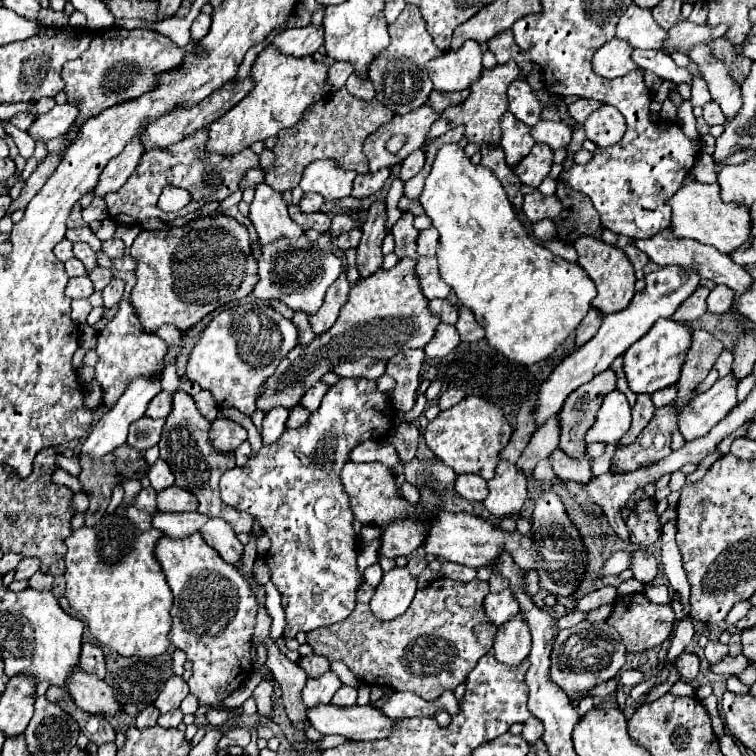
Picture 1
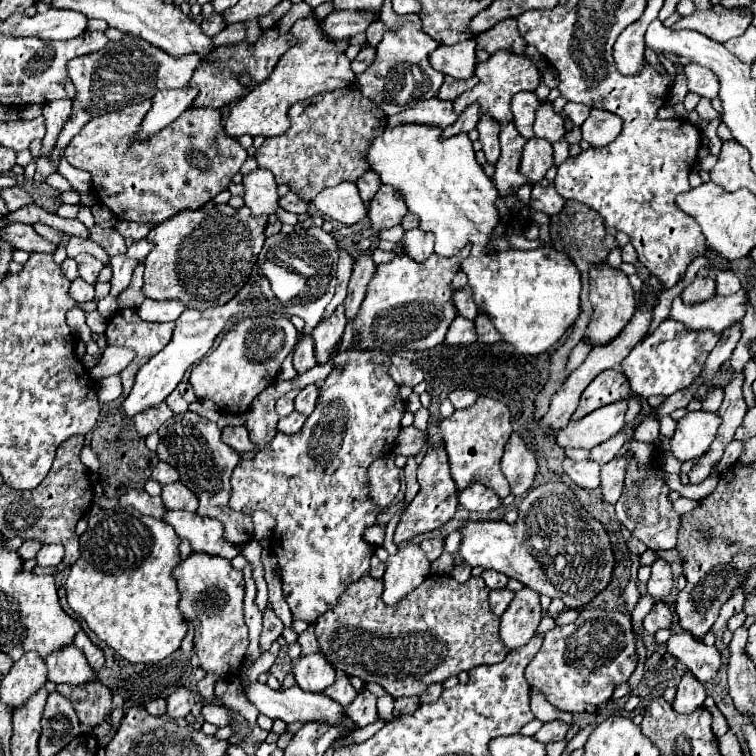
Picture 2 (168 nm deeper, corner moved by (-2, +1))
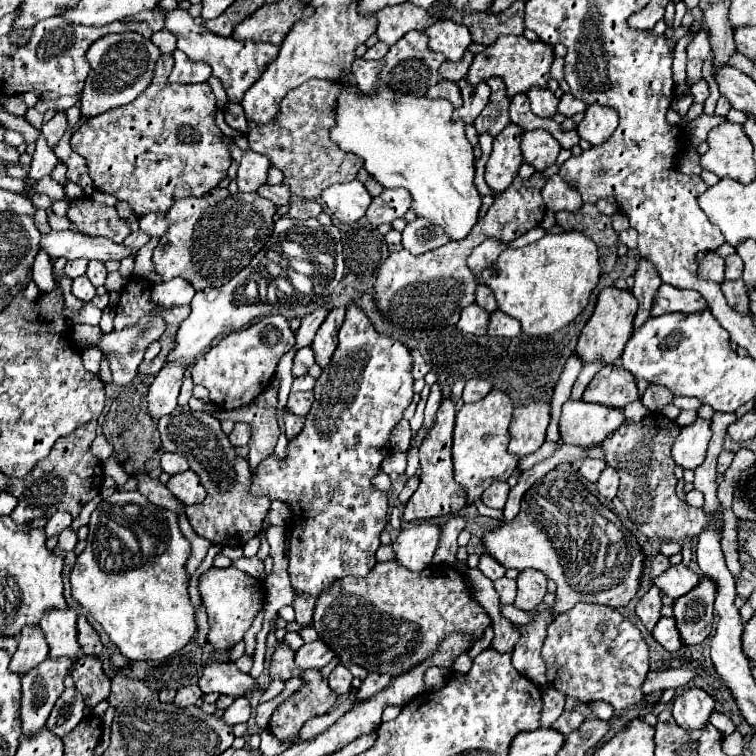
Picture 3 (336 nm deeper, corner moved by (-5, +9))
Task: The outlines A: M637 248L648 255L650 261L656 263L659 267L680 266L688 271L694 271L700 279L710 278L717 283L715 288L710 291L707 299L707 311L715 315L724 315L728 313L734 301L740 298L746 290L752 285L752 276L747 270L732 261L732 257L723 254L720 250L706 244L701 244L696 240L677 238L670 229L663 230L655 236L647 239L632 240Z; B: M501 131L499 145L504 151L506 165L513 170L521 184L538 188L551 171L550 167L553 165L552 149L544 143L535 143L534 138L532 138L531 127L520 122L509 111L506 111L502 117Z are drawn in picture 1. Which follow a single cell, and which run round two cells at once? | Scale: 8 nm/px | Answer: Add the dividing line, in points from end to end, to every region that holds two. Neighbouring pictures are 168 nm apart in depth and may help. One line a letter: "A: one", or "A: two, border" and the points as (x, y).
A: two, border (717, 283), (724, 283), (730, 287), (734, 291), (736, 299)
B: two, border (535, 143), (524, 157), (511, 169)

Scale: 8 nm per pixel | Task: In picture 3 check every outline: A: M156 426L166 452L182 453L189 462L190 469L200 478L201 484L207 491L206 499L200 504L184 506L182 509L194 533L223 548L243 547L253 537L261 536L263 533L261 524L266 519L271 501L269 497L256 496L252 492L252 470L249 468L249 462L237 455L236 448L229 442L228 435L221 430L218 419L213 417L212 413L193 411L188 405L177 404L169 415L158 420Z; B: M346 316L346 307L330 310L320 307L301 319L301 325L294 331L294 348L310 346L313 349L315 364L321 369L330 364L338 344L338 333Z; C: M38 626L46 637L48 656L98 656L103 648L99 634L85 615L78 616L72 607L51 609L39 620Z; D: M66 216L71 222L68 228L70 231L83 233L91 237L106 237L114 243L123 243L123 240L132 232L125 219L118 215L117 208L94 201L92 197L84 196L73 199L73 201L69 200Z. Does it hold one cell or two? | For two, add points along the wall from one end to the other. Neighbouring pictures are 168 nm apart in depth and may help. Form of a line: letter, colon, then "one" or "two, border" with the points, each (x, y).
A: one
B: two, border (330, 310), (318, 326), (310, 345)
C: two, border (78, 616), (75, 623), (76, 641), (82, 653)
D: one

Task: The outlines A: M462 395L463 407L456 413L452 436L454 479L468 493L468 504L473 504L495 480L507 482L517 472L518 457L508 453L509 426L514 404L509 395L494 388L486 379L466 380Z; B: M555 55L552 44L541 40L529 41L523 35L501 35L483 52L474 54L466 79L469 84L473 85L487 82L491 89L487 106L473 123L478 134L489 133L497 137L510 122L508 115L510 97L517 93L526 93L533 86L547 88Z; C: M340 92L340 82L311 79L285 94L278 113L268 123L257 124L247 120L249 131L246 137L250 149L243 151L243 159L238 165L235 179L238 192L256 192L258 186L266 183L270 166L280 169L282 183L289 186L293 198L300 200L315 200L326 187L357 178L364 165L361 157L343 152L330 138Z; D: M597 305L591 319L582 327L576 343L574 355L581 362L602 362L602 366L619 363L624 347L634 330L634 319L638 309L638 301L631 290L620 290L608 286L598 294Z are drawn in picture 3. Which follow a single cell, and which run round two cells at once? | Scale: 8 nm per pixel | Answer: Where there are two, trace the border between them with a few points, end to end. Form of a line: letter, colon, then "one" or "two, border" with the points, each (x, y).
A: two, border (494, 388), (475, 402), (465, 403)
B: two, border (487, 81), (493, 75), (500, 76), (503, 79), (506, 94), (509, 97)
C: two, border (250, 147), (252, 150), (264, 154), (268, 158), (270, 165)
D: one

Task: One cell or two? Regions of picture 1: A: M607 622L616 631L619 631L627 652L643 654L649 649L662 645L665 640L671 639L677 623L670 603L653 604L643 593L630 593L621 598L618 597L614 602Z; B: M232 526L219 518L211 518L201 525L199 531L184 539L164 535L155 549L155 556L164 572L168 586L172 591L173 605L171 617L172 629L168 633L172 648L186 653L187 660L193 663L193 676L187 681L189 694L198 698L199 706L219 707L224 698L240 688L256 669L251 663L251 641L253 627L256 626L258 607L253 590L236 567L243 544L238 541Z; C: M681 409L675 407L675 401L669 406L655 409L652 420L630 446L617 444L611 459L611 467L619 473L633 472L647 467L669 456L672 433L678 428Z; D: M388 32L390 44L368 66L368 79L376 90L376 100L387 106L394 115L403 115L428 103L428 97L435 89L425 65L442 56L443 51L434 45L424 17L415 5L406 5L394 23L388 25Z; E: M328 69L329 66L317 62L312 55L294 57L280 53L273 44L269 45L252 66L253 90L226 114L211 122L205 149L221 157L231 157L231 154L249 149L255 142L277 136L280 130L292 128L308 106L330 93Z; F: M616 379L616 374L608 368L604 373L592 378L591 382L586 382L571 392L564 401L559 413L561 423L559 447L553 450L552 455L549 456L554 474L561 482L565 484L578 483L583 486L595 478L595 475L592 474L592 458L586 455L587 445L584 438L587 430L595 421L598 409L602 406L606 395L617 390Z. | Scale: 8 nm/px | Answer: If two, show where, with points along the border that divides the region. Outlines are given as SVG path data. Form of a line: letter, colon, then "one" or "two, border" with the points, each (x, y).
A: one
B: two, border (199, 531), (205, 541), (226, 561), (235, 566)
C: one
D: one
E: one
F: two, border (558, 447), (571, 457), (585, 455)

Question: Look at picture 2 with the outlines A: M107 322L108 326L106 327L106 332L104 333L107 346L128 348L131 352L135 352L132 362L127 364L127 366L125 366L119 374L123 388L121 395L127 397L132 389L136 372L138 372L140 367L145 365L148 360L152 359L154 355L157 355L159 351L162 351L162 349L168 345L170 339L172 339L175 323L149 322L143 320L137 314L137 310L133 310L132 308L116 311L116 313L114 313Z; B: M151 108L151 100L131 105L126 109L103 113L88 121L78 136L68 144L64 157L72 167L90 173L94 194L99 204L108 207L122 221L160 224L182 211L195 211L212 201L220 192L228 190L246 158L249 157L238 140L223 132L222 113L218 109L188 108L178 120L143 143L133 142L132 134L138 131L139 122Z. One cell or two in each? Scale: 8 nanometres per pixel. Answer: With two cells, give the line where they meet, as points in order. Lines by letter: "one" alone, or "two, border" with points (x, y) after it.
A: one
B: one

